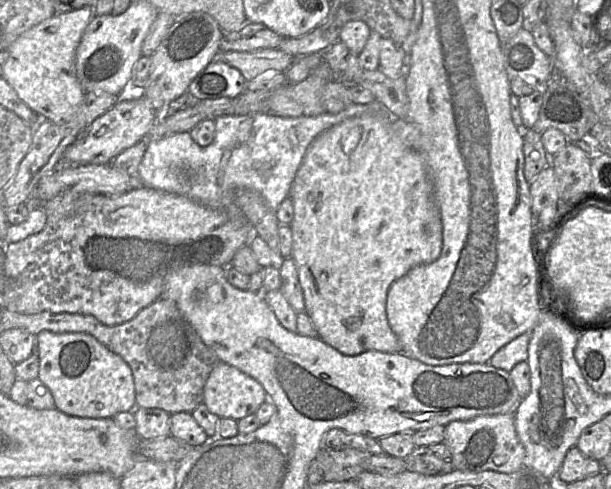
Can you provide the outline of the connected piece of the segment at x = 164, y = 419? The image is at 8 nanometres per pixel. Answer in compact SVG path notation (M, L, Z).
M135 407L135 431L141 439L163 438L170 435L170 416L159 408Z

